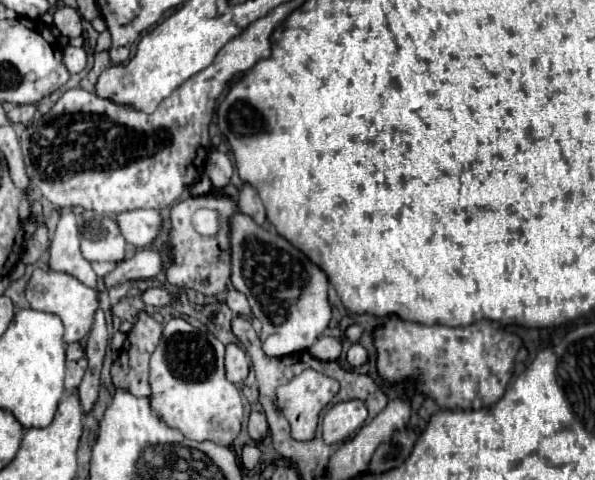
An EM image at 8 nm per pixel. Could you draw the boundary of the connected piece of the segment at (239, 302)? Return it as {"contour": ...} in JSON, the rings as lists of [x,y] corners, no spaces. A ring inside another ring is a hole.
{"contour":[[[231,288],[231,290],[227,292],[225,302],[227,302],[227,306],[229,306],[229,310],[231,310],[233,314],[239,314],[239,316],[251,316],[251,308],[249,308],[249,302],[247,302],[245,294],[237,292],[235,288]]]}

